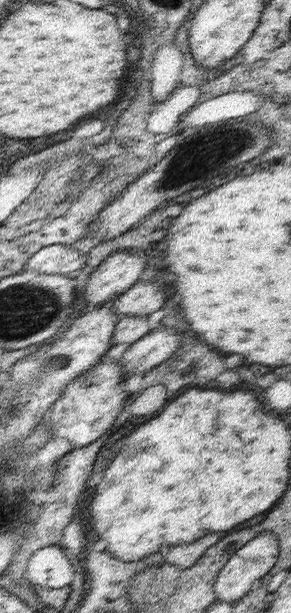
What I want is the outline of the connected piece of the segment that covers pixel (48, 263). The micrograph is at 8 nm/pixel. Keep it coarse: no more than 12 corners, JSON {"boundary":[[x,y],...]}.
{"boundary":[[54,244],[34,253],[23,269],[75,275],[88,254]]}

